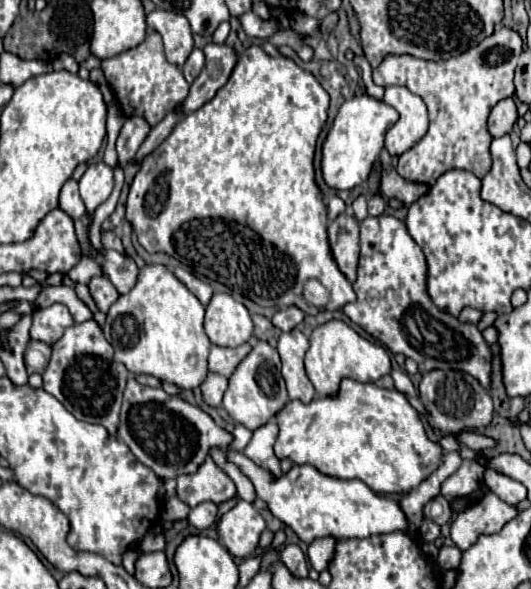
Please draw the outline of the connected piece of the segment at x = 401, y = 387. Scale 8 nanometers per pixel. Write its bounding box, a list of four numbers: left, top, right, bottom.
[392,372,428,418]

